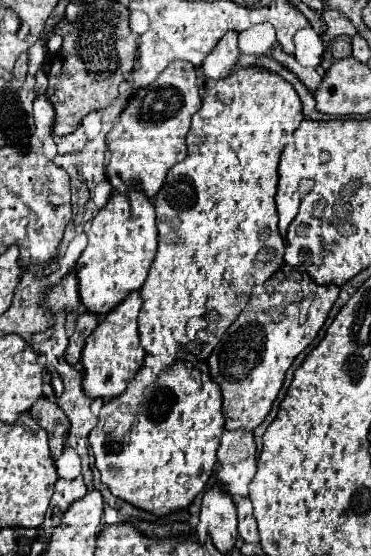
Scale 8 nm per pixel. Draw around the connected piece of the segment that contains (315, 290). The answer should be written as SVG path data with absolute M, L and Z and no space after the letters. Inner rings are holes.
M287 264L253 290L249 304L207 360L211 378L221 388L225 430L253 432L267 418L283 386L285 372L297 354L317 338L337 296L339 288L335 284L313 284L305 272L297 272L297 268L289 268Z

